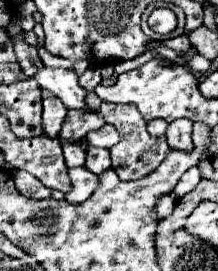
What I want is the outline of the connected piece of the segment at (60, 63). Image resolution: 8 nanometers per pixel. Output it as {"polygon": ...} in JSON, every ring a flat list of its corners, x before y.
{"polygon":[[38,48,40,50,40,58,44,62,44,66,50,66,50,68,66,68,66,70,72,70,74,64,70,60,64,60,64,58,58,58,58,56,52,56,48,50,44,48]]}

